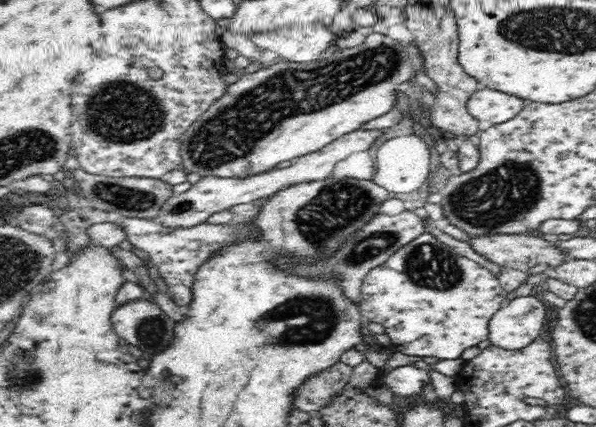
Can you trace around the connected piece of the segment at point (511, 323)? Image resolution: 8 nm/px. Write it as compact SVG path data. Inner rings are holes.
M522 296L512 300L507 307L500 308L489 320L488 339L490 344L505 350L521 350L529 346L543 326L545 307L535 296Z

